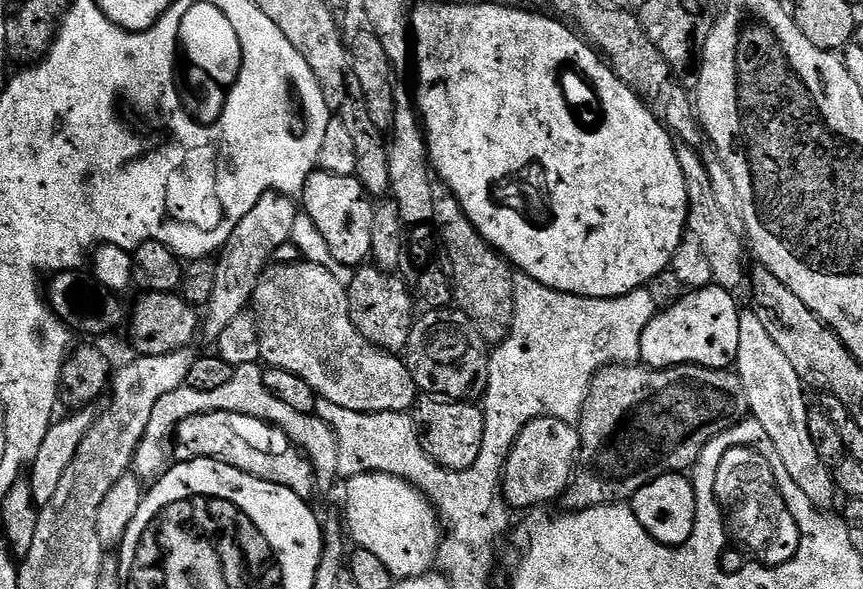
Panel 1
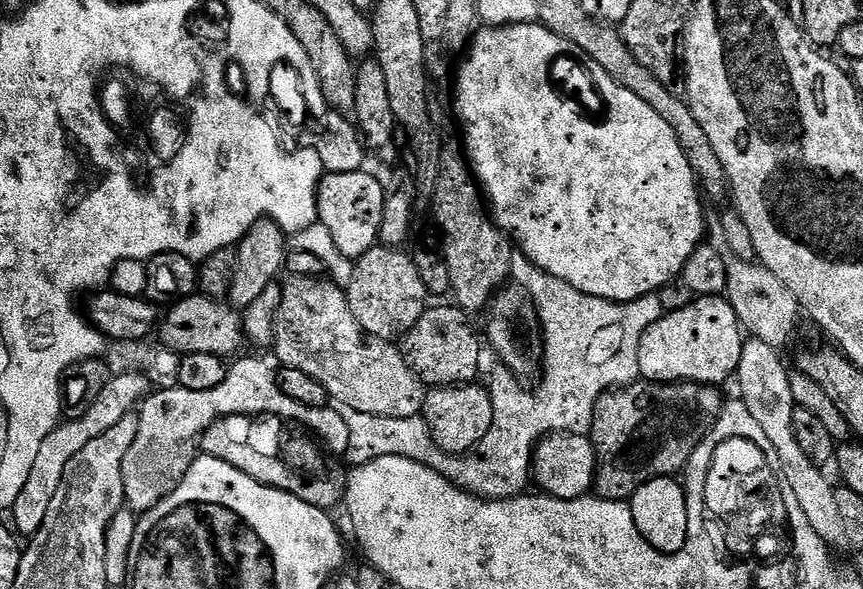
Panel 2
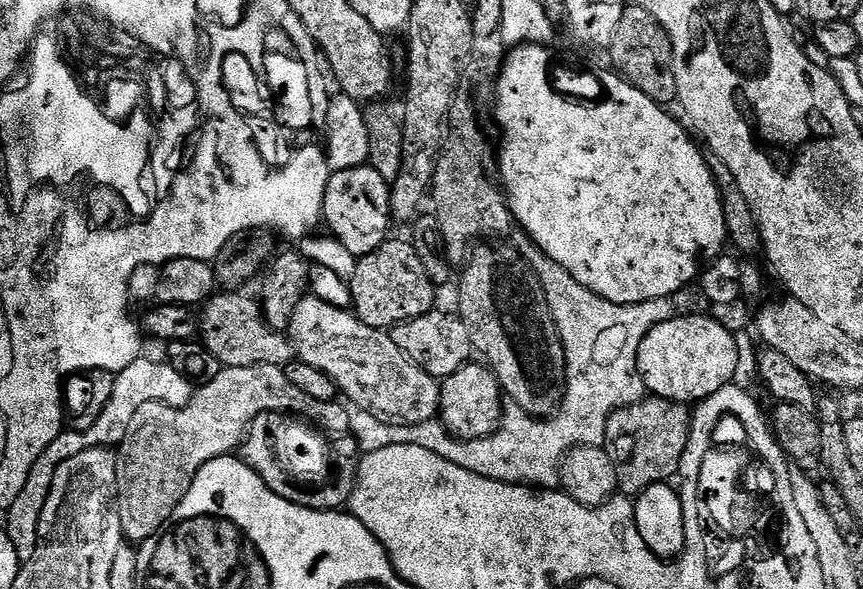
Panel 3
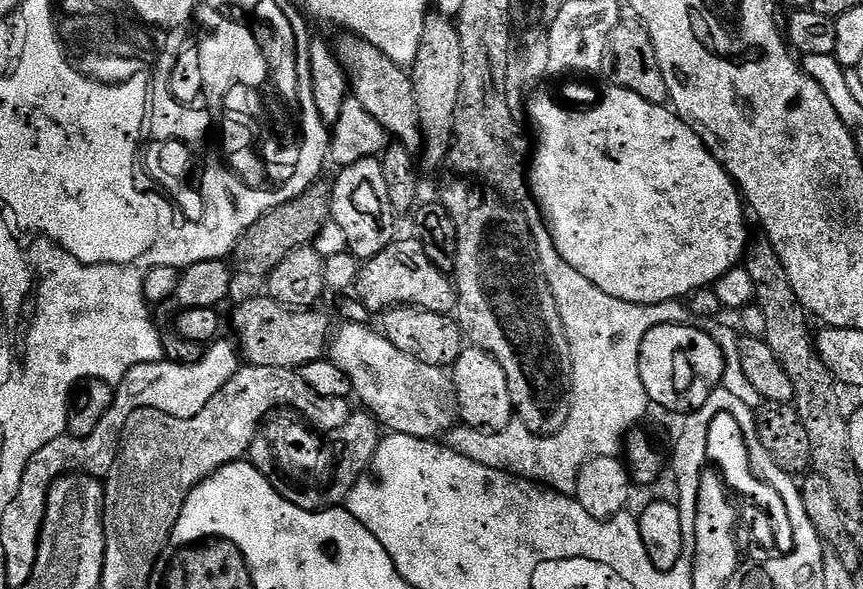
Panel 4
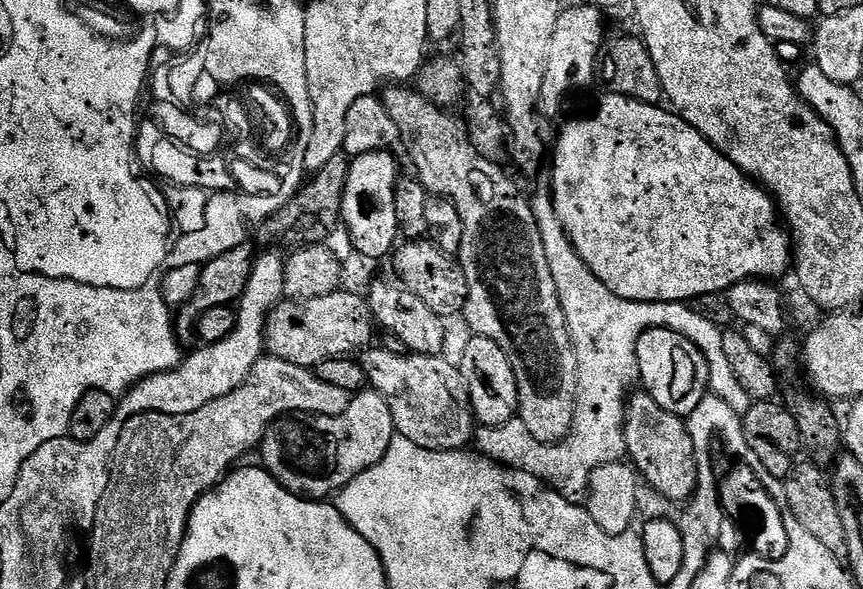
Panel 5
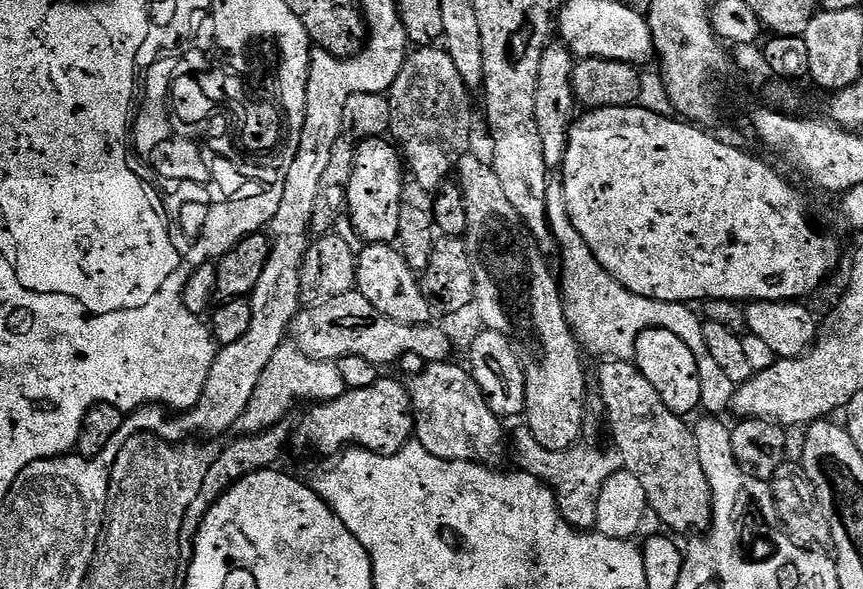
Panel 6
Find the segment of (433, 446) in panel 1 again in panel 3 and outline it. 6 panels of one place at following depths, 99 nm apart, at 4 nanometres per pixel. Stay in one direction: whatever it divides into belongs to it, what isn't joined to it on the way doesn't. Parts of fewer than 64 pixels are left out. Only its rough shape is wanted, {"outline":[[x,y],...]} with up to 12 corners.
{"outline":[[469,362],[443,377],[438,419],[457,440],[499,428],[492,369]]}

